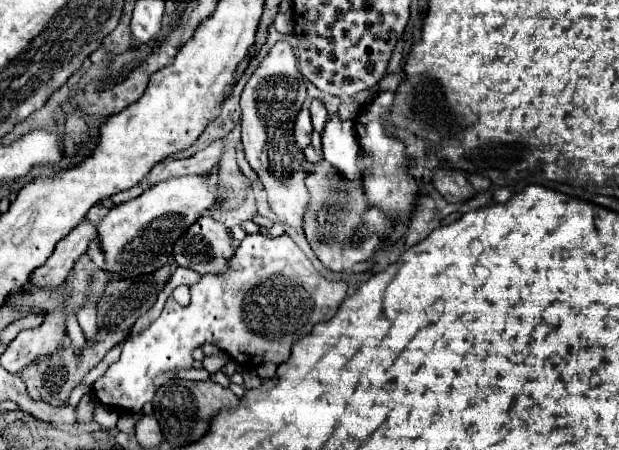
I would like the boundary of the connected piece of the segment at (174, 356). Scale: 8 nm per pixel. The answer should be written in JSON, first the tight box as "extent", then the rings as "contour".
{"extent":[94,234,346,412],"contour":[[[262,234],[246,236],[228,262],[228,270],[224,274],[202,276],[196,284],[190,286],[192,300],[188,306],[180,306],[174,298],[168,298],[160,318],[152,322],[148,330],[124,340],[120,360],[114,362],[106,370],[106,374],[94,382],[94,396],[106,406],[118,406],[126,412],[140,412],[146,402],[152,402],[152,396],[156,392],[154,378],[166,370],[190,368],[194,362],[192,350],[202,344],[218,346],[242,368],[248,366],[248,358],[252,366],[260,366],[262,362],[282,364],[288,360],[290,348],[298,338],[304,338],[314,328],[314,324],[330,320],[338,312],[340,304],[346,298],[346,290],[346,282],[330,282],[322,278],[288,234],[282,234],[278,238],[268,238]]]}

